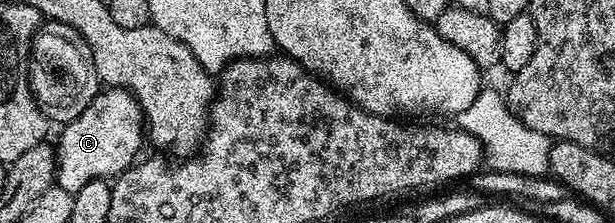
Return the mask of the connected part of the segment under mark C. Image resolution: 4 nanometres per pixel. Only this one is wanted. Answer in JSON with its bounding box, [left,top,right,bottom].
[56,89,144,195]

